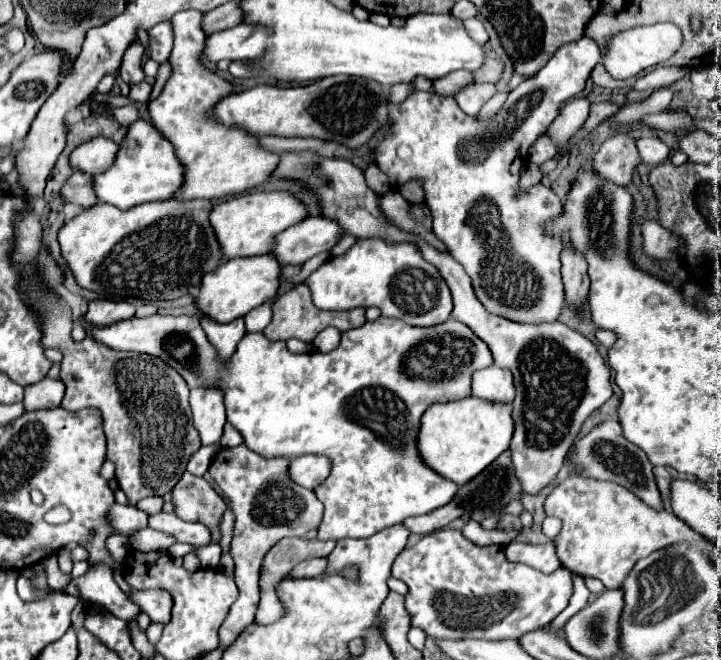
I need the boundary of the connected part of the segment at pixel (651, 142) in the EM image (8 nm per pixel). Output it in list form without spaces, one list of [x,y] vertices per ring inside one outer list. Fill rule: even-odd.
[[[642,138],[638,140],[638,148],[644,162],[664,162],[670,154],[670,148],[660,138]]]

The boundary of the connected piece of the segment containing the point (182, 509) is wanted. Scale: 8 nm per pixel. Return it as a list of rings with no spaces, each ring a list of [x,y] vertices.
[[[184,472],[172,494],[172,502],[176,506],[174,512],[186,522],[208,524],[208,528],[212,528],[212,540],[218,542],[218,522],[222,518],[222,512],[226,510],[226,504],[222,502],[218,492],[204,478]]]

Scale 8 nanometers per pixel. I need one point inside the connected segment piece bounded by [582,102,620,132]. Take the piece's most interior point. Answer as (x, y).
(598, 112)

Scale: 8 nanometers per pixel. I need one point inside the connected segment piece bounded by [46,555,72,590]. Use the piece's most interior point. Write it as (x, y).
(57, 580)

